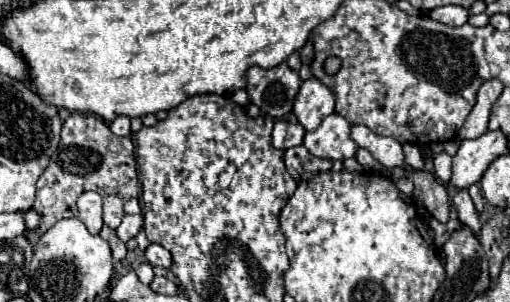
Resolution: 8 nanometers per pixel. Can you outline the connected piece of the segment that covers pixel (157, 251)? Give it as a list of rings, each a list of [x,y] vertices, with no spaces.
[[[150,244],[144,252],[146,260],[152,264],[152,266],[160,266],[160,268],[170,268],[172,266],[172,256],[168,250],[164,250],[160,244]]]

